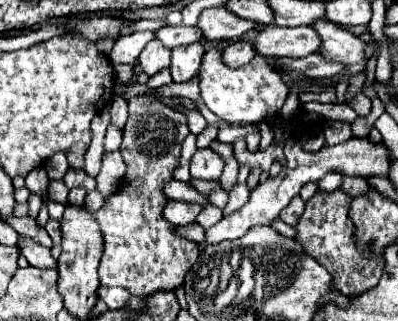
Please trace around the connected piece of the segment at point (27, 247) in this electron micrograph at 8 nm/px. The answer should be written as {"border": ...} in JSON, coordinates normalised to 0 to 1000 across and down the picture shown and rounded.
{"border":[[[48,741],[43,748],[43,773],[48,773],[48,791],[58,791],[78,829],[93,829],[93,835],[138,835],[143,810],[128,798],[123,773],[103,766],[98,754],[73,748],[73,741]]]}

